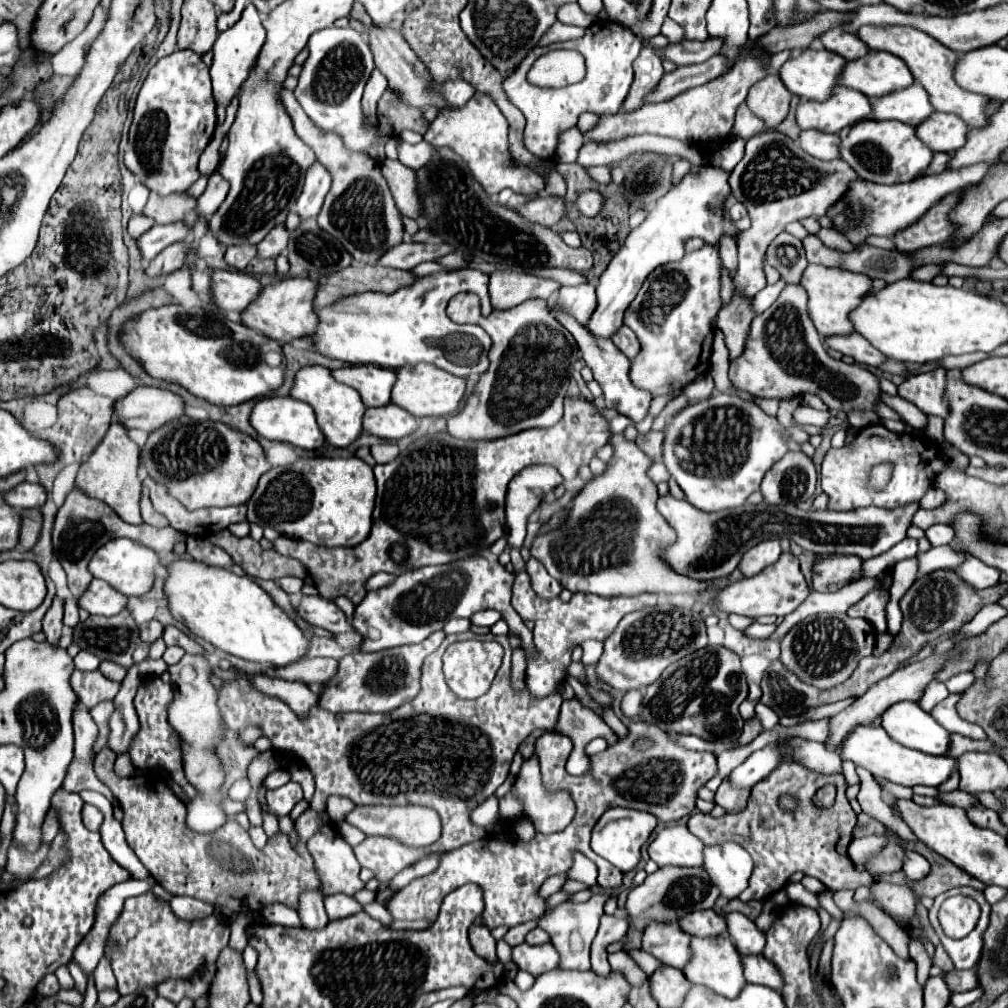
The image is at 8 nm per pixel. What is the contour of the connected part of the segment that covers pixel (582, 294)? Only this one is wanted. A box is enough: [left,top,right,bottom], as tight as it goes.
[557,283,597,325]

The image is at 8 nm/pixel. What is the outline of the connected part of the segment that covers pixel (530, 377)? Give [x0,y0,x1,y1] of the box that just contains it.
[447,299,579,439]

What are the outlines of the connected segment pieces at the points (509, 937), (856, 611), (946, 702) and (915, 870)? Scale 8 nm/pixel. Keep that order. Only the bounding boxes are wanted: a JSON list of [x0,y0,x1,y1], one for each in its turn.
[[503,919,539,947],[847,573,889,635],[931,695,985,739],[903,851,931,881]]

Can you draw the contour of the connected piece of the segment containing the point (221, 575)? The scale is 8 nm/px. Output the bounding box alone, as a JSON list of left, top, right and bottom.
[163,559,309,667]

